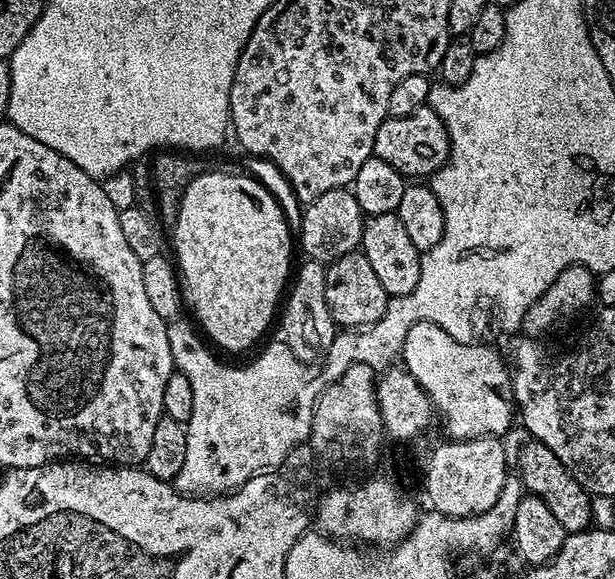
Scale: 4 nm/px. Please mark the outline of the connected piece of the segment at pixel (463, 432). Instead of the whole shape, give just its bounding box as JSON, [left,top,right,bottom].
[402,322,514,440]

